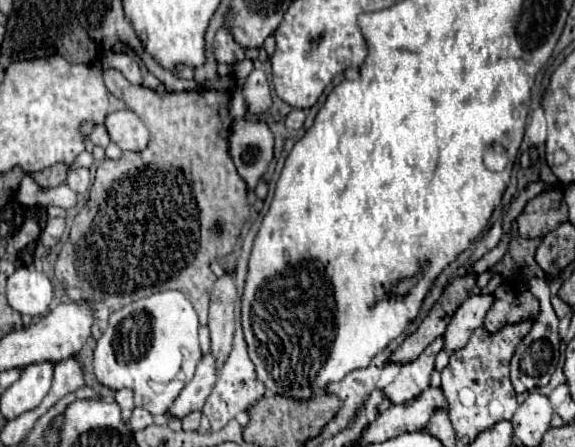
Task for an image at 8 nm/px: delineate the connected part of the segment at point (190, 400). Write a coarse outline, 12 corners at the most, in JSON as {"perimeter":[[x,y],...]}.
{"perimeter":[[215,359],[199,361],[165,417],[183,419],[201,411],[217,381]]}

